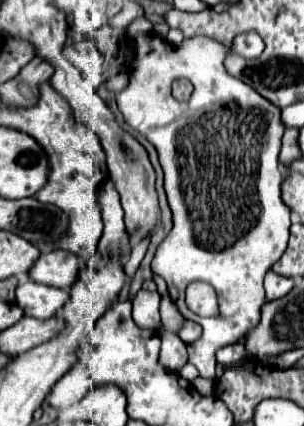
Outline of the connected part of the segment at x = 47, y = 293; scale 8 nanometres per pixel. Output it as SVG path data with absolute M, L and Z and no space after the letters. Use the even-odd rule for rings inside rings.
M20 283L16 289L16 305L24 315L34 319L50 319L68 301L66 289L56 289L40 283Z

